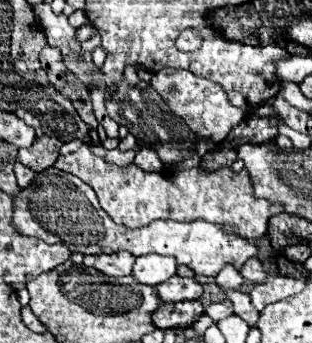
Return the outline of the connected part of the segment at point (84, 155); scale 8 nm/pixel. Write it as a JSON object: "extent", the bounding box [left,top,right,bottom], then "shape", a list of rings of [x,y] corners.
{"extent":[54,144,284,238],"shape":[[[86,144],[74,154],[60,156],[54,168],[84,180],[96,192],[100,206],[108,212],[108,216],[128,228],[142,228],[158,218],[178,222],[194,222],[202,218],[214,224],[230,224],[242,238],[260,238],[266,234],[270,216],[284,212],[282,204],[272,204],[252,196],[252,182],[246,168],[240,172],[232,172],[230,168],[218,168],[214,172],[184,168],[172,176],[162,176],[158,172],[142,172],[134,166],[120,168],[108,164],[94,156]]]}

